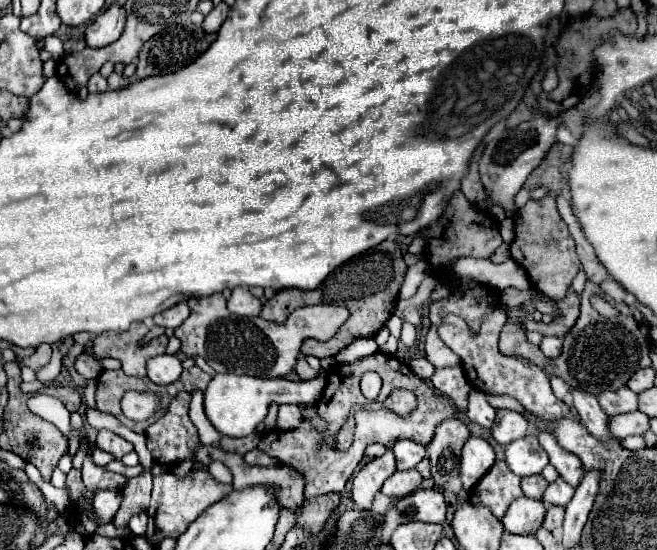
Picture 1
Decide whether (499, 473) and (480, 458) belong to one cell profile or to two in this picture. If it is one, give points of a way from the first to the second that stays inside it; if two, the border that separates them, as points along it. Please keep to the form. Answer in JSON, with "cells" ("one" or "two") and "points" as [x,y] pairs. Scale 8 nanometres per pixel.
{"cells":"two","points":[[469,491],[471,491],[471,489],[486,475],[486,472],[488,472],[488,470],[492,468],[494,462],[497,460]]}

